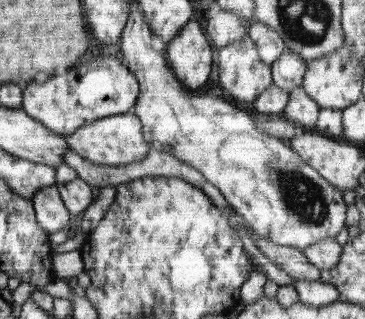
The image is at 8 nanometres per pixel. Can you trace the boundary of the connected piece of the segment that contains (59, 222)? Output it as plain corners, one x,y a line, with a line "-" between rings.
56,184
40,188
31,201
35,208
38,224
49,235
62,230
68,224
74,224
75,220
65,207

